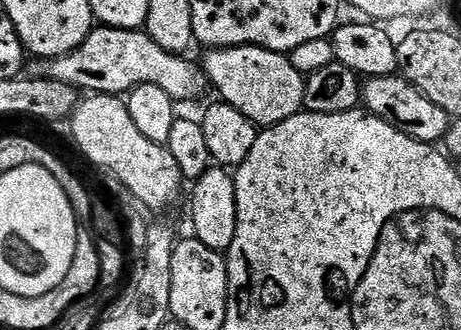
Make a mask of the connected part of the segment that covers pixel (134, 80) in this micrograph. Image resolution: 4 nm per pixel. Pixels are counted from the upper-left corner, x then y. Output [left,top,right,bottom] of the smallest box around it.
[32,27,211,103]

